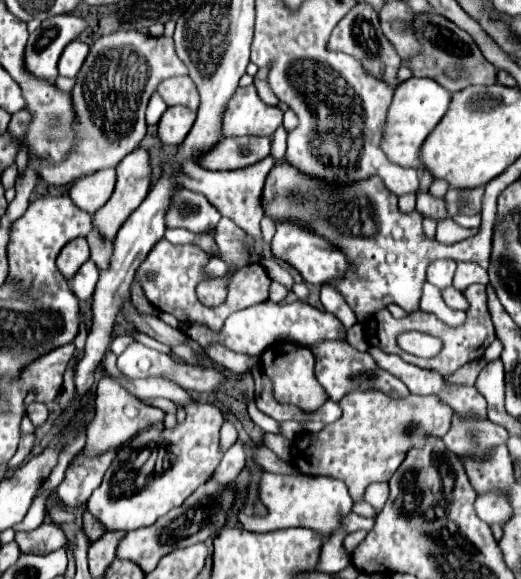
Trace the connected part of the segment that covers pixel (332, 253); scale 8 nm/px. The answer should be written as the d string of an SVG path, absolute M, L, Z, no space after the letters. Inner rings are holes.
M298 220L276 222L276 234L272 238L272 254L276 258L290 262L310 284L342 280L344 274L350 270L350 260L346 258L346 254L336 244L332 244L328 238L324 238L322 234L314 234L314 232L298 226L296 222Z

